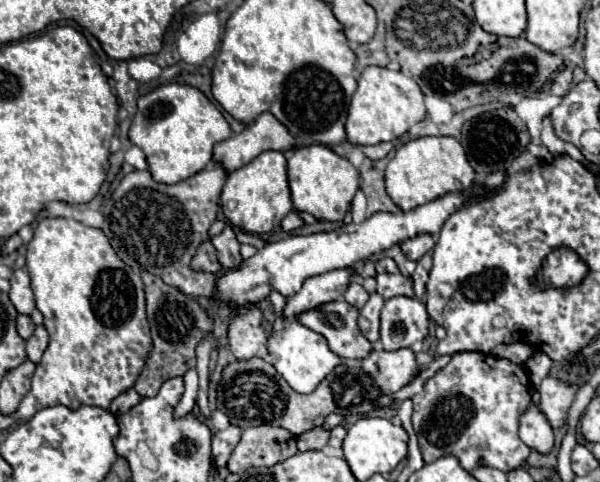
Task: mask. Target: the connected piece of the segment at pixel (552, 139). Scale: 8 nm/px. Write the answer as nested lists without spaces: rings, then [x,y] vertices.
[[[549,117],[543,121],[543,131],[541,131],[541,143],[551,151],[551,153],[571,153],[575,151],[575,147],[571,147],[571,143],[565,143],[561,141],[555,133],[553,133],[553,127],[551,127],[551,121]]]

